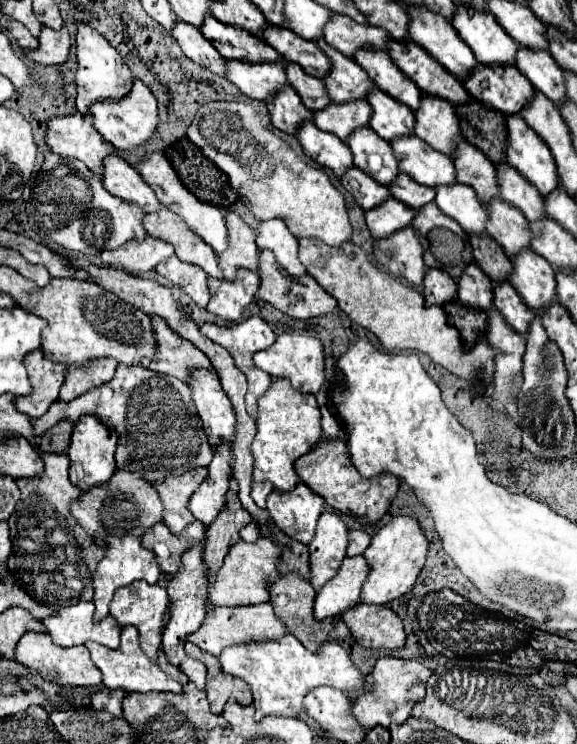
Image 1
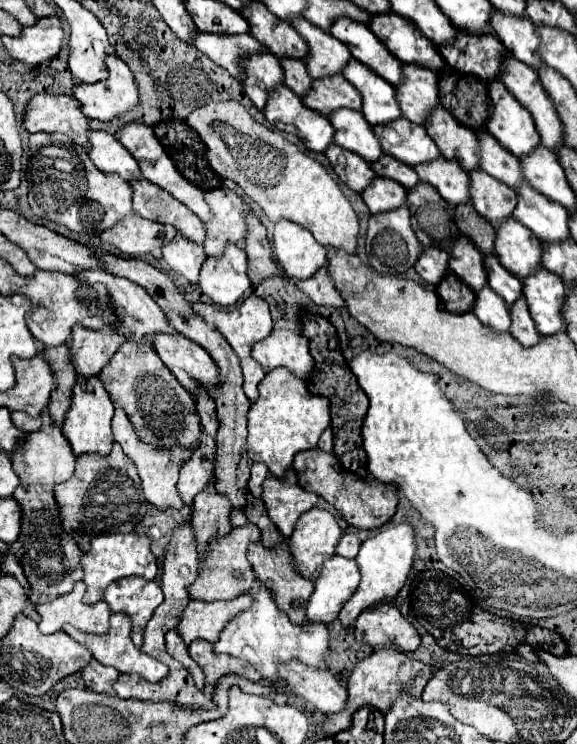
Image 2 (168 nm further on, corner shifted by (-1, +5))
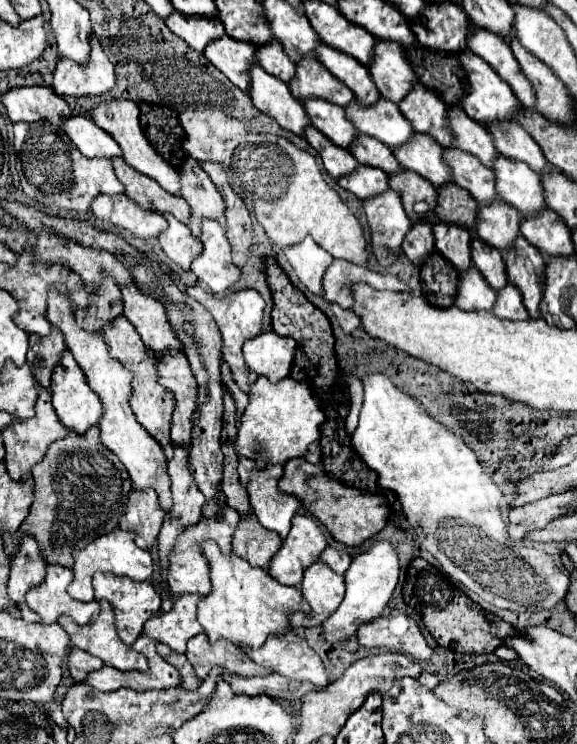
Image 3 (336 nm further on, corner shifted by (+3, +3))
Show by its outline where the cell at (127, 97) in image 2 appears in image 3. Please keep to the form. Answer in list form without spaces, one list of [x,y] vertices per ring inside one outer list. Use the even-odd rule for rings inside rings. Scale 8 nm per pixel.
[[[96,35],[90,37],[90,57],[84,65],[60,57],[54,69],[52,89],[58,95],[100,95],[114,89],[114,69],[108,57],[104,55]]]

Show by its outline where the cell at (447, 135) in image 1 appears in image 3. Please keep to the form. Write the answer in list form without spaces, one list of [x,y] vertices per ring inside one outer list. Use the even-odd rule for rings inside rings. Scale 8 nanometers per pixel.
[[[376,39],[372,63],[368,63],[368,73],[376,83],[382,97],[398,103],[414,87],[416,73],[408,65],[402,47],[396,41]]]

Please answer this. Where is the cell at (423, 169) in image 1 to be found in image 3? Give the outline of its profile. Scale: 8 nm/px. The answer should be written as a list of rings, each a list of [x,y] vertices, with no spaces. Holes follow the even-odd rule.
[[[384,97],[370,107],[364,107],[354,99],[344,107],[344,111],[346,111],[346,119],[360,133],[372,135],[374,139],[382,141],[390,149],[400,147],[402,143],[408,143],[414,135],[412,125],[400,113],[398,105]]]

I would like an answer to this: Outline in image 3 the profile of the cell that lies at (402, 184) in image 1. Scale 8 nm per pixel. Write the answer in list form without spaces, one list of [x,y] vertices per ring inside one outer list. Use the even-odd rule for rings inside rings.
[[[362,133],[356,135],[356,141],[350,145],[350,153],[354,155],[354,159],[358,163],[378,167],[384,173],[400,171],[400,163],[396,161],[394,153],[374,137],[368,137],[368,135],[362,135]]]

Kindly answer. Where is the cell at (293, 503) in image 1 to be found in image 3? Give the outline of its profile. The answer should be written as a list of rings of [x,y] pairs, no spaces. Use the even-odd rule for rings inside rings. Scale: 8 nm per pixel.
[[[266,469],[252,471],[246,489],[250,497],[250,507],[258,521],[284,539],[290,531],[290,519],[300,509],[300,501],[292,495],[280,493],[278,479],[266,479]]]

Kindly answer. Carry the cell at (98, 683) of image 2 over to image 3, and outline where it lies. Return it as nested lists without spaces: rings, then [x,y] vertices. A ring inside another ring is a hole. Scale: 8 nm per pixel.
[[[72,647],[66,665],[68,665],[68,671],[70,671],[74,681],[86,681],[88,671],[100,669],[104,663],[98,657],[92,657],[90,653],[86,653],[86,651],[78,649],[78,647]]]

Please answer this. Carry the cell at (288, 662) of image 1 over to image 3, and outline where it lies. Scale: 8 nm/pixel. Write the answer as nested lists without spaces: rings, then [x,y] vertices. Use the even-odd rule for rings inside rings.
[[[216,541],[200,545],[212,579],[212,591],[198,603],[198,623],[204,627],[210,641],[228,639],[242,645],[242,649],[258,649],[272,633],[288,633],[288,615],[292,611],[310,611],[302,591],[292,585],[282,585],[268,575],[266,569],[252,567],[246,559],[230,553],[224,555]]]

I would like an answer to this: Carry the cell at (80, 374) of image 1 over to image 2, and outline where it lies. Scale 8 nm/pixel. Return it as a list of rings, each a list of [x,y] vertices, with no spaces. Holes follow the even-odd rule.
[[[76,327],[76,331],[72,331],[72,343],[70,343],[72,365],[76,373],[86,379],[98,375],[124,341],[126,337],[120,333],[100,335],[98,331]]]

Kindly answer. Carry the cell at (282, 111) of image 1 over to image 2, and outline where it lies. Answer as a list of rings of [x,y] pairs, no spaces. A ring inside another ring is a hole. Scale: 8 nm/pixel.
[[[256,55],[252,63],[244,59],[244,69],[248,71],[248,79],[242,83],[246,95],[252,99],[258,111],[264,111],[268,95],[284,85],[284,71],[280,67],[280,61],[274,55]]]

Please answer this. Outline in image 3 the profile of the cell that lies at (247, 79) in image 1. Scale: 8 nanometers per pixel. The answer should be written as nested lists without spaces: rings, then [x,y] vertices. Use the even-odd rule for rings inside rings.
[[[172,11],[166,19],[166,25],[172,33],[182,37],[196,51],[204,51],[204,45],[208,45],[208,41],[226,35],[220,19],[196,17],[196,15],[190,17],[190,15],[182,15],[180,11]]]

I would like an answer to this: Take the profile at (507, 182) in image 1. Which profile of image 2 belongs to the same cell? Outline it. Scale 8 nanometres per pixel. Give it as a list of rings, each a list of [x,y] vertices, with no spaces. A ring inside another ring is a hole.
[[[490,133],[488,135],[478,135],[478,139],[480,139],[482,171],[486,171],[494,179],[506,183],[514,191],[518,191],[518,187],[524,181],[520,161],[510,151],[506,151]]]

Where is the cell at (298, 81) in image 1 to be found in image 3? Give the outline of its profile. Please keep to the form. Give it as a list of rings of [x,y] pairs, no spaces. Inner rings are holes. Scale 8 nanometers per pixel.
[[[276,39],[270,41],[268,45],[258,45],[256,59],[258,59],[258,65],[264,67],[264,71],[268,71],[270,75],[276,75],[284,83],[288,83],[296,73],[296,65],[288,59],[288,55],[284,53],[282,45]]]

